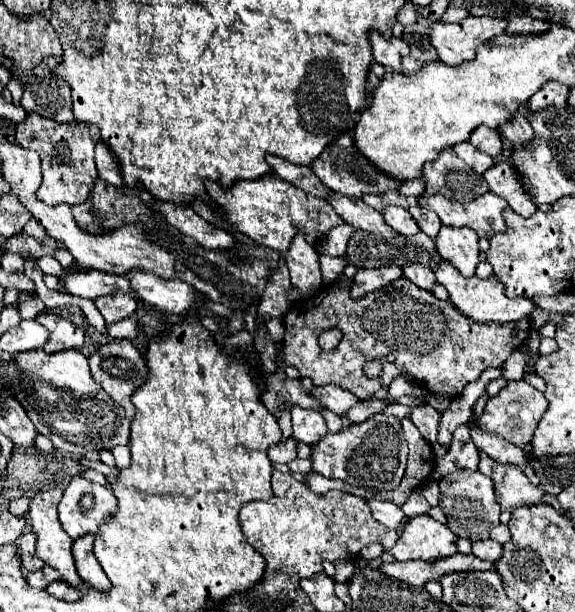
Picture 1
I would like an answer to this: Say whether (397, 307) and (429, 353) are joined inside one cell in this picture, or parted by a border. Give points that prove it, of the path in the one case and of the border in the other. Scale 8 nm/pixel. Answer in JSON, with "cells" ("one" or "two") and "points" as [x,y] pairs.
{"cells":"one","points":[[411,344]]}

